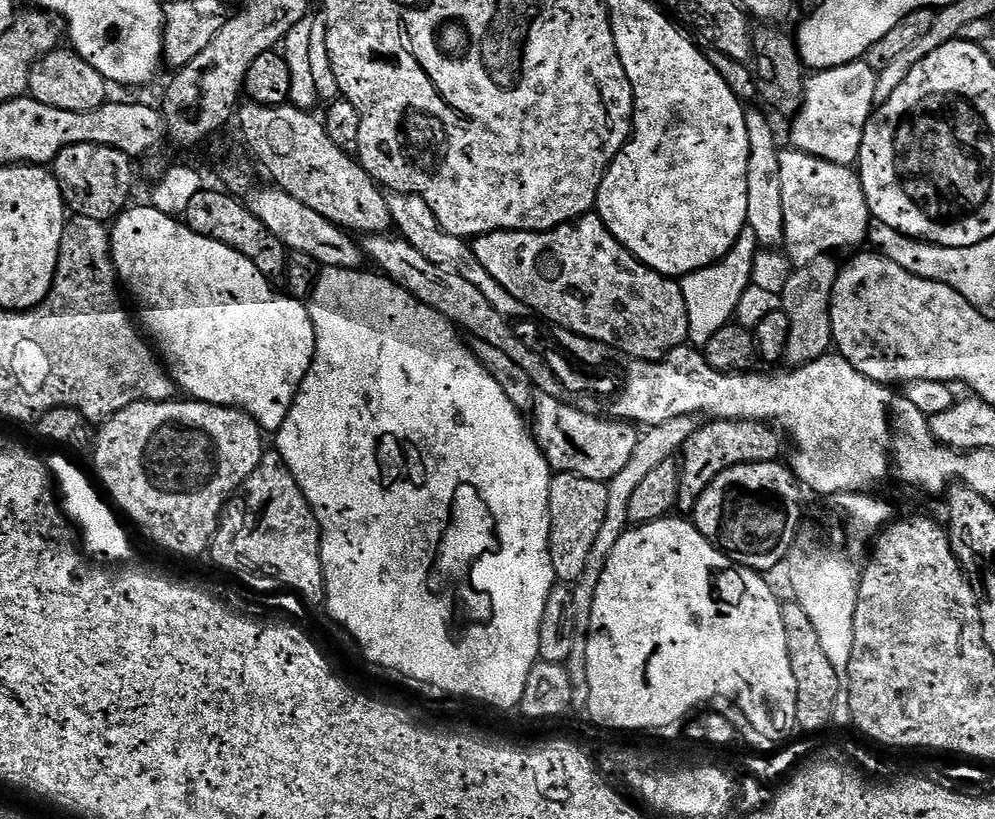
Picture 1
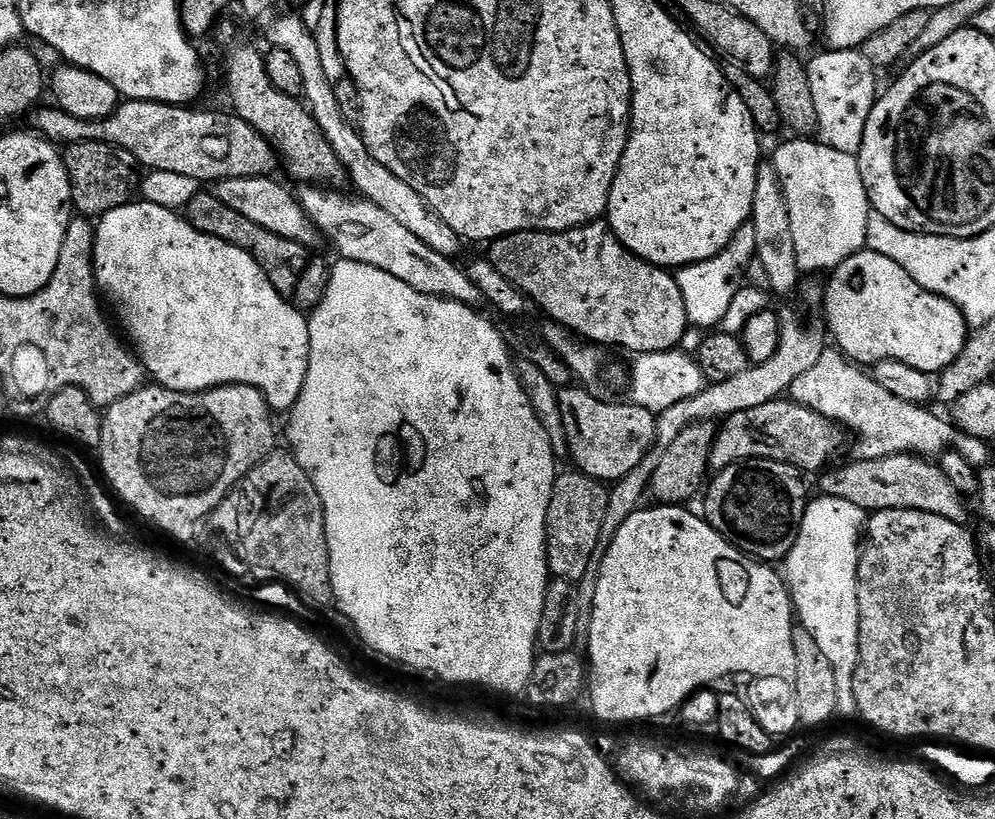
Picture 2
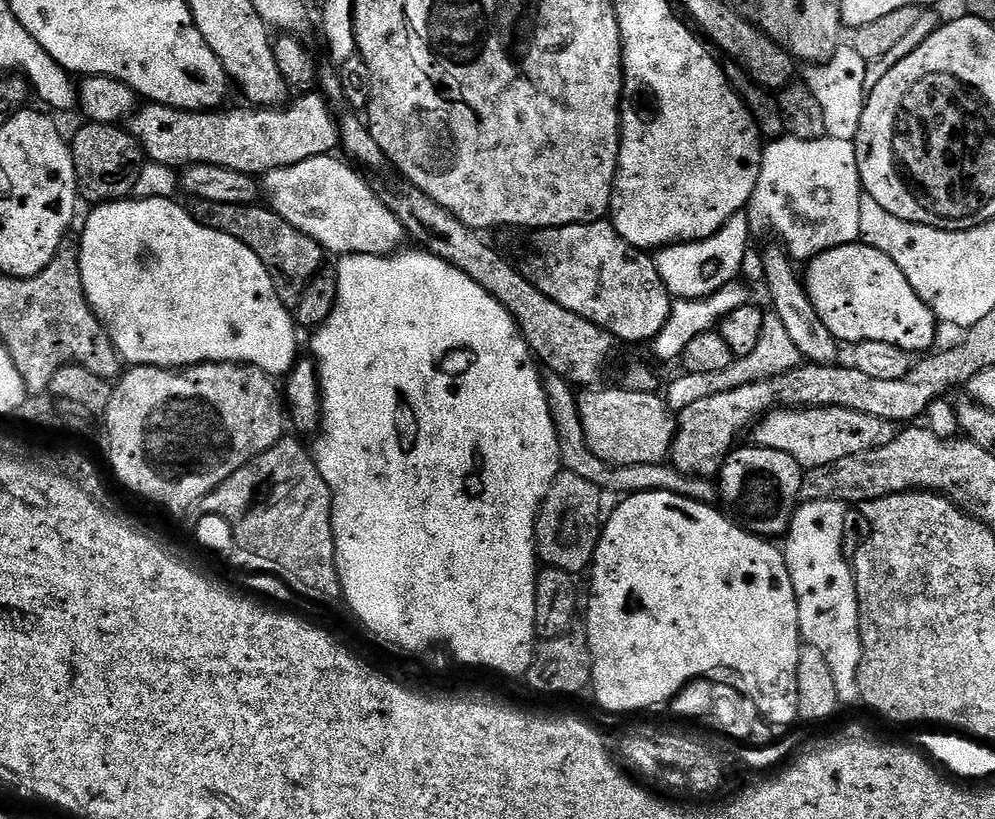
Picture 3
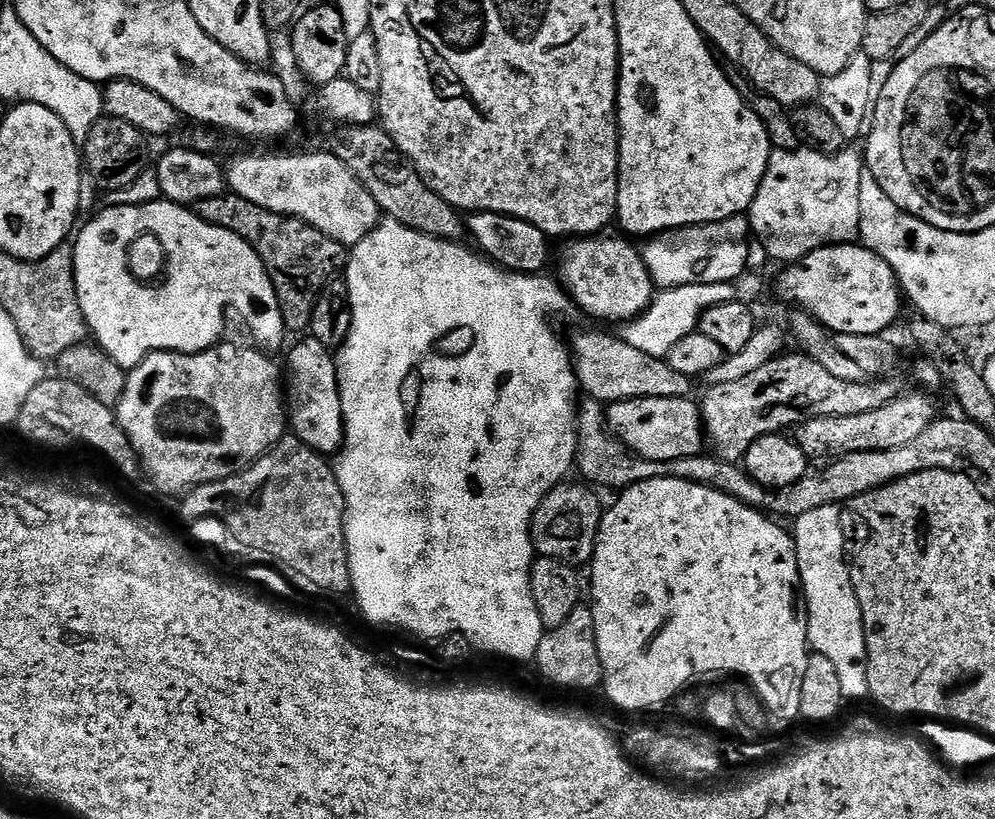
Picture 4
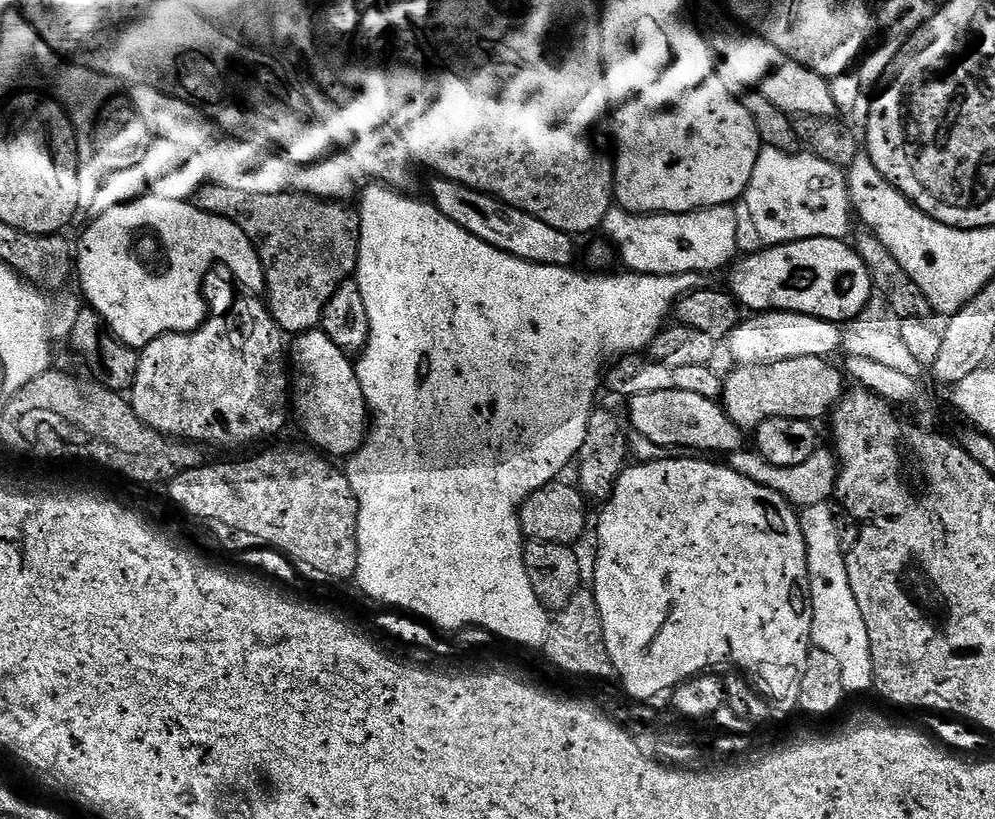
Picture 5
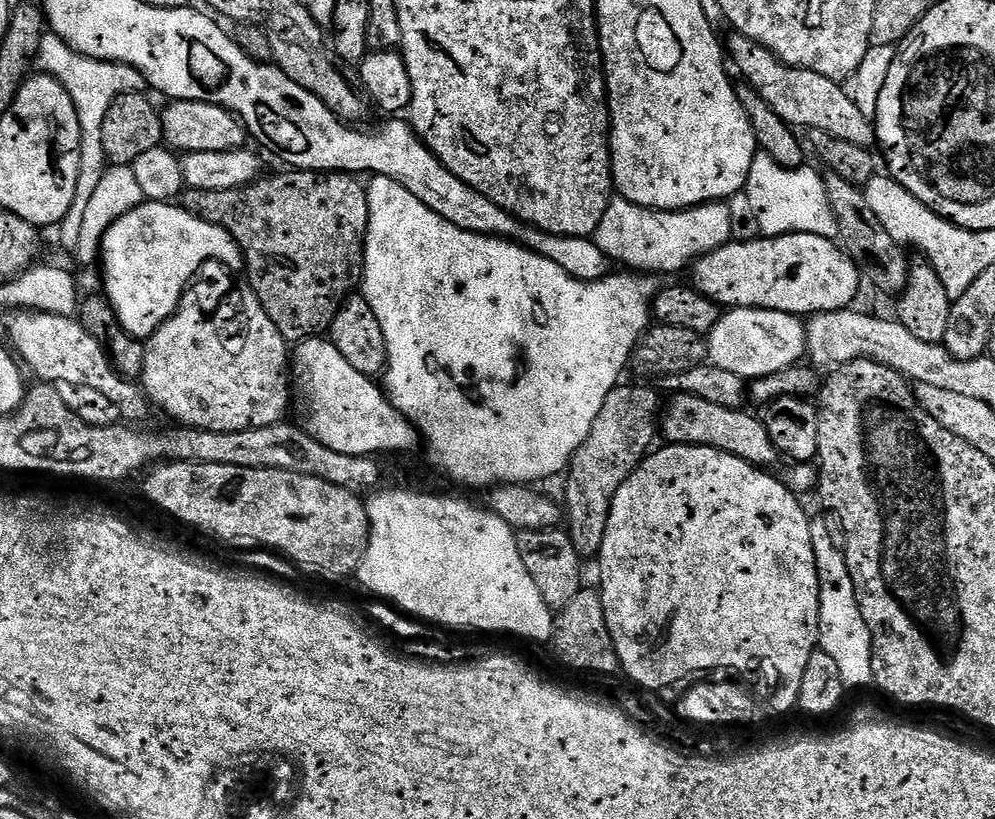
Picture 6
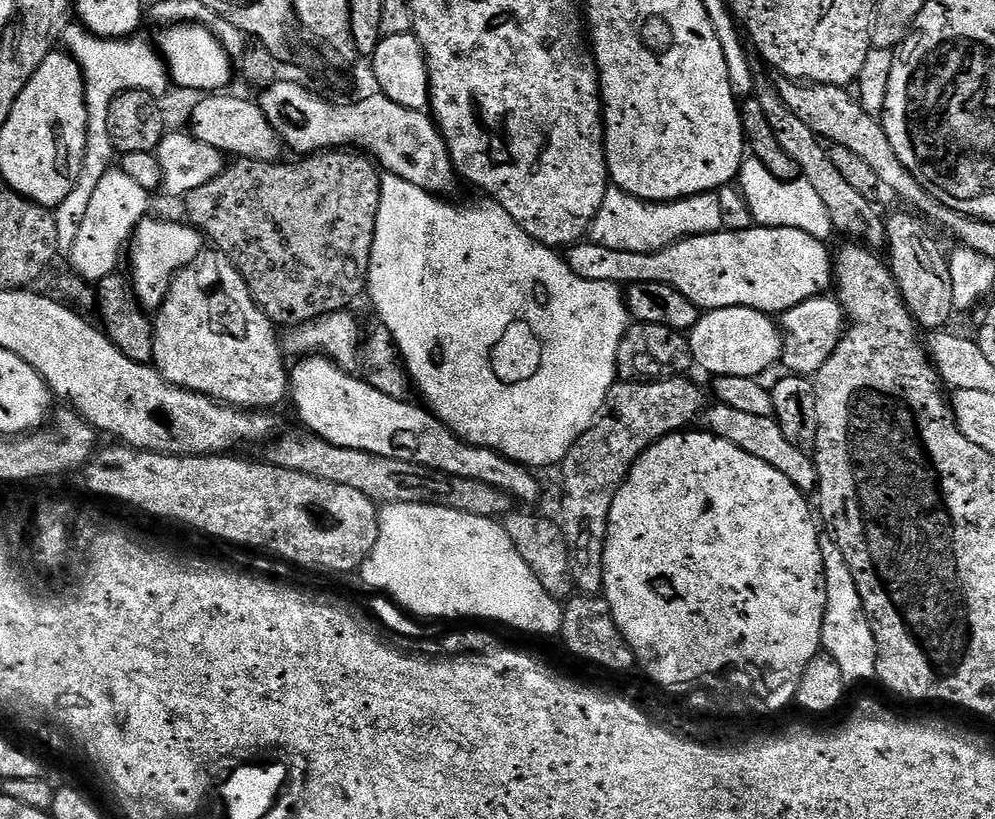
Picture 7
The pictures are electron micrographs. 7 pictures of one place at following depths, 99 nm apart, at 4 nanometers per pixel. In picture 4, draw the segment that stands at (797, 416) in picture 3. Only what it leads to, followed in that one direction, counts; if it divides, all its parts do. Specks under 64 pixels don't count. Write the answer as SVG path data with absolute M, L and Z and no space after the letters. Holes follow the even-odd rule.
M924 390L915 391L905 391L896 400L886 402L886 406L870 410L870 414L814 418L795 429L795 442L812 462L831 462L839 456L859 452L898 450L898 446L907 446L909 442L914 442L914 438L918 438L918 434L922 434L926 426L930 426L938 419L936 404L928 397L931 395Z

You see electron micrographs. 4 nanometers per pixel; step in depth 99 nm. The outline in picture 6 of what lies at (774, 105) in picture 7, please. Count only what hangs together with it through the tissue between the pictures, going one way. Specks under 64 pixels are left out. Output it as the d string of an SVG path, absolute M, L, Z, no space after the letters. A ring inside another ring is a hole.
M831 171L825 173L824 184L827 196L830 198L831 208L835 210L835 218L839 224L839 239L845 249L855 261L860 270L865 273L871 284L882 293L893 296L903 295L907 291L911 261L903 245L895 242L890 234L882 228L882 224L874 216L874 210L866 203L863 189L855 184L846 182Z

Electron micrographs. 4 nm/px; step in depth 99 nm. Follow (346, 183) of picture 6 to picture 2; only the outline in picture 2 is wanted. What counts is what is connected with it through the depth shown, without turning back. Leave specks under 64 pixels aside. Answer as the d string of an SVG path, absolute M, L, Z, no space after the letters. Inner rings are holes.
M200 190L194 198L190 198L186 206L186 219L194 226L194 230L218 238L230 246L238 246L246 250L254 258L254 262L262 266L266 278L270 278L270 286L274 286L274 290L278 290L280 296L295 297L298 278L310 259L309 249L303 248L301 244L290 238L282 238L282 234L274 234L274 230L265 230L255 222L250 222L250 218L238 214L238 210L230 210L226 202L218 202L218 198L211 191Z

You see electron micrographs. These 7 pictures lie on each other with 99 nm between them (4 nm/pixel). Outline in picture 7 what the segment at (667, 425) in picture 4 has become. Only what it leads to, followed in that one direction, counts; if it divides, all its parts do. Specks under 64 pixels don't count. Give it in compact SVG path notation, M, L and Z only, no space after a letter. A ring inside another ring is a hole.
M719 402L713 405L702 416L702 424L707 431L718 438L726 438L726 442L734 442L734 446L746 450L746 454L754 454L754 458L762 458L762 462L770 462L770 466L786 474L786 478L790 478L790 482L794 482L800 492L812 494L817 491L815 459L786 439L786 434L782 434L782 426L775 418L758 418L755 414L746 414L734 410L734 406Z

